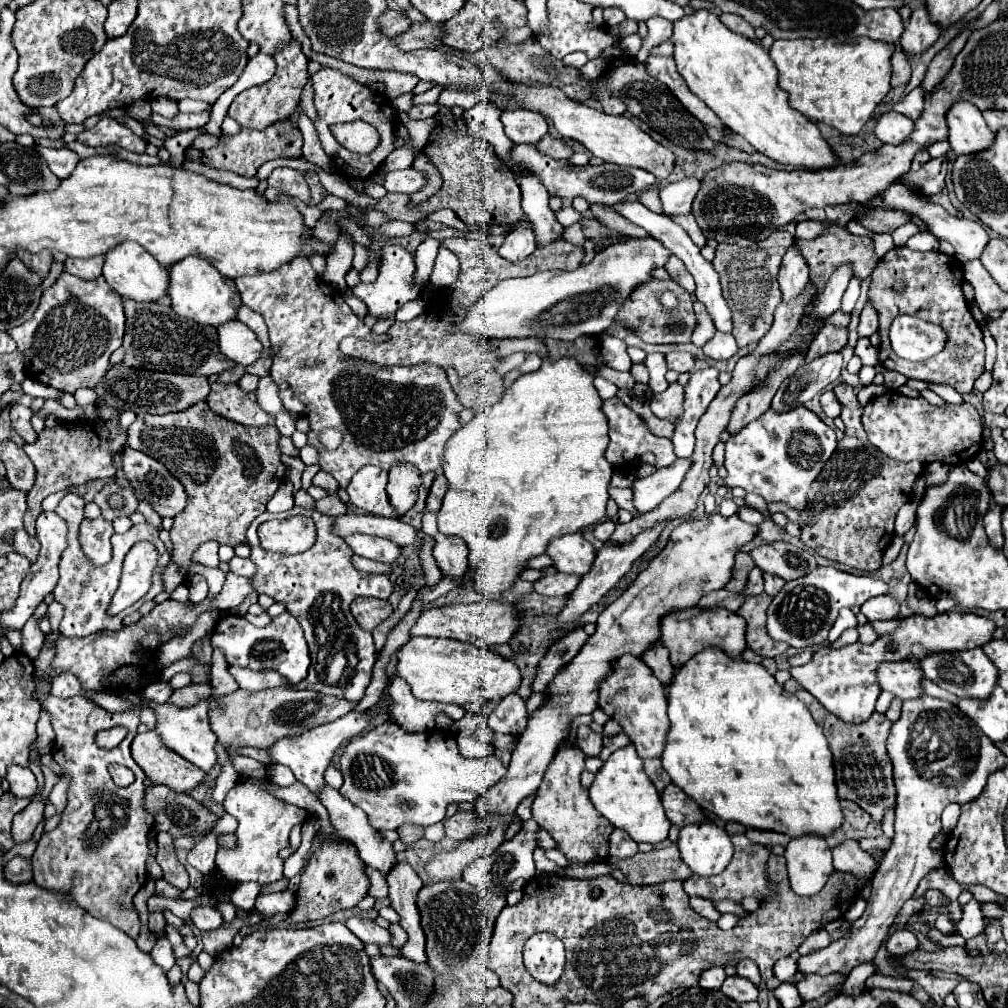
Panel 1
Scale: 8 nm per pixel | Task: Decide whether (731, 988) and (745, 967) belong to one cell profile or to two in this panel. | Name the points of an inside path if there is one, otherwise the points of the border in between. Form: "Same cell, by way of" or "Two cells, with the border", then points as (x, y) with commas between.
Two cells, with the border (736, 973), (739, 974), (739, 976), (749, 978), (751, 982), (754, 982), (756, 985), (758, 985)

